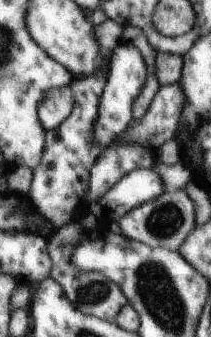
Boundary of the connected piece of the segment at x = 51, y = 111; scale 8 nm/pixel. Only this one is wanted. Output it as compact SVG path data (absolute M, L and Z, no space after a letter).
M72 85L52 88L39 106L39 119L46 130L56 129L71 113L74 107Z

